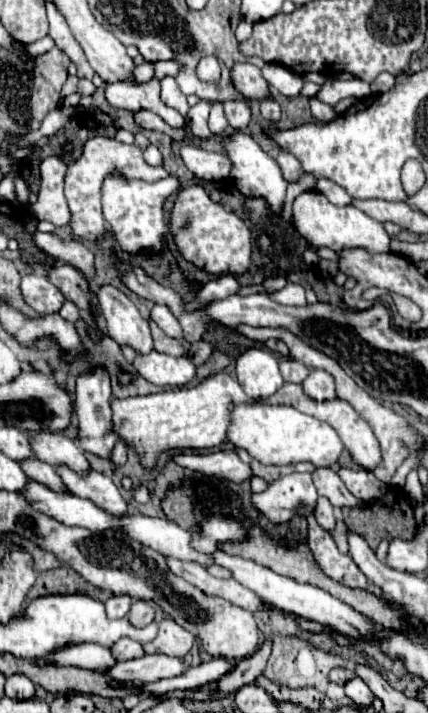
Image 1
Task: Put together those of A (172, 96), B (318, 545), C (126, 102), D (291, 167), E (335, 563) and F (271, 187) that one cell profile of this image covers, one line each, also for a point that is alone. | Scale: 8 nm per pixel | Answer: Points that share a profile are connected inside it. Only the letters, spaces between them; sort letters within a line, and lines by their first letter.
A
B E
C
D
F

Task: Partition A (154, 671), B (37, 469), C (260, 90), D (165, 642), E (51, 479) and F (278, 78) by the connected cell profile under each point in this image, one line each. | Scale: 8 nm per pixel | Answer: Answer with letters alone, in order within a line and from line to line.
A
B E
C
D
F

